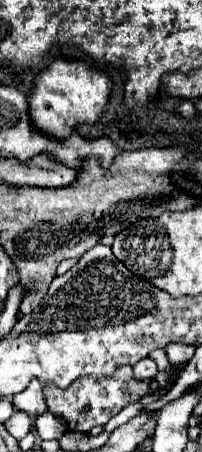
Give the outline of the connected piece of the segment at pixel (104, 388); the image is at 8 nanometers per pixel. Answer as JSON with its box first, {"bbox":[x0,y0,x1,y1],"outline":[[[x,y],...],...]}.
{"bbox":[44,366,150,432],"outline":[[[118,366],[112,376],[84,376],[74,380],[68,388],[58,388],[56,384],[48,384],[44,388],[44,398],[48,404],[48,410],[54,412],[54,416],[62,418],[68,426],[68,430],[88,432],[94,426],[106,426],[106,422],[116,416],[126,404],[138,402],[144,394],[148,394],[150,380],[136,380],[132,366]]]}

